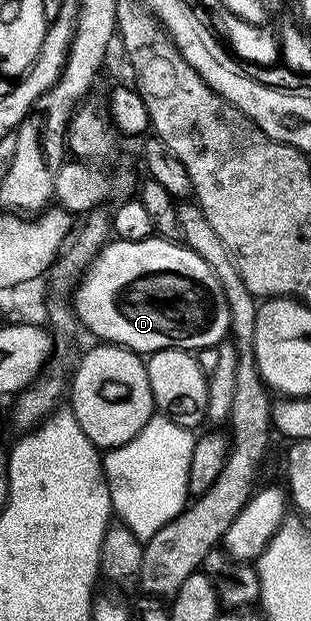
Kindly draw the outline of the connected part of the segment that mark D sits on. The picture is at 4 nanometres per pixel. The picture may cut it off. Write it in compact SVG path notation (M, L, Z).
M155 235L146 238L145 241L118 241L109 240L101 249L100 254L90 262L88 268L85 269L83 277L80 278L75 286L74 294L76 298L71 298L70 304L75 312L77 320L81 326L84 325L90 332L104 343L113 345L122 345L125 349L130 349L134 353L141 355L151 355L160 349L186 349L195 351L205 349L211 345L219 346L220 342L229 336L229 325L231 323L231 315L228 310L226 297L223 295L222 287L218 283L218 279L214 275L214 271L210 271L210 267L206 267L206 263L198 255L194 255L194 251L190 251L188 246L175 241L165 241L163 237Z

